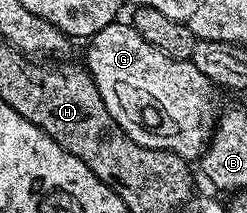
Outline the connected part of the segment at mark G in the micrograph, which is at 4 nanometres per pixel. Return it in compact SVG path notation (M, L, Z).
M115 22L89 37L84 67L94 80L96 90L123 132L132 142L145 148L174 152L187 162L194 162L204 151L202 115L206 112L208 79L192 60L168 58L156 46L148 46L129 23Z

